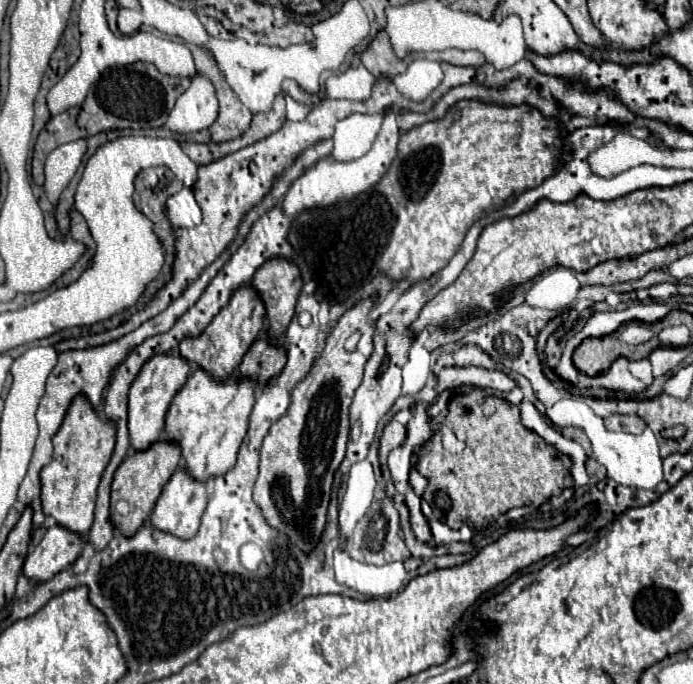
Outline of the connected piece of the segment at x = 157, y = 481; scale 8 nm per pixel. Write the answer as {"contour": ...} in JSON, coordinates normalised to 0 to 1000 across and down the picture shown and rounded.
{"contour":[[[224,646],[215,658],[192,661],[189,667],[183,667],[177,673],[177,678],[169,684],[163,708],[160,708],[160,746],[169,737],[169,731],[183,731],[186,751],[175,754],[169,749],[160,749],[157,760],[177,784],[192,784],[192,778],[198,778],[198,772],[215,757],[235,711],[244,705],[250,690],[258,684],[258,673],[261,673],[261,661],[258,661],[255,649]]]}

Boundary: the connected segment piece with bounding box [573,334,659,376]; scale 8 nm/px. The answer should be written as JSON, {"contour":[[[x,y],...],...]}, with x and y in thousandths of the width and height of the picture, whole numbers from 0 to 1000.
{"contour":[[[879,488],[870,494],[847,494],[827,515],[827,532],[835,544],[847,550],[861,550],[876,544],[885,526],[890,526],[893,520],[902,520],[905,526],[925,526],[934,523],[948,506],[951,497],[939,497],[925,506],[911,506],[896,500],[890,488]]]}

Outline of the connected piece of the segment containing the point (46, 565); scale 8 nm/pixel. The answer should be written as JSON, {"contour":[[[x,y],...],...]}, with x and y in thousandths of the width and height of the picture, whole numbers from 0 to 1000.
{"contour":[[[74,769],[59,787],[59,792],[53,792],[45,801],[48,810],[42,807],[33,827],[33,839],[39,842],[39,848],[62,854],[88,833],[100,830],[111,819],[123,795],[126,795],[123,787],[100,778],[97,772]]]}

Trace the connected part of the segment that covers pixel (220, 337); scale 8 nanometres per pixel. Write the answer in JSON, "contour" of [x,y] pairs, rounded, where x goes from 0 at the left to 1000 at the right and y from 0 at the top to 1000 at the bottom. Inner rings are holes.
{"contour":[[[362,418],[348,421],[336,430],[330,447],[307,465],[307,471],[287,494],[267,494],[258,503],[258,520],[276,532],[284,532],[287,538],[296,538],[296,544],[302,544],[310,556],[330,556],[330,550],[336,550],[342,541],[342,532],[348,532],[354,515],[374,494],[374,485],[380,482],[380,462],[382,447],[377,444],[377,436],[365,427]]]}

